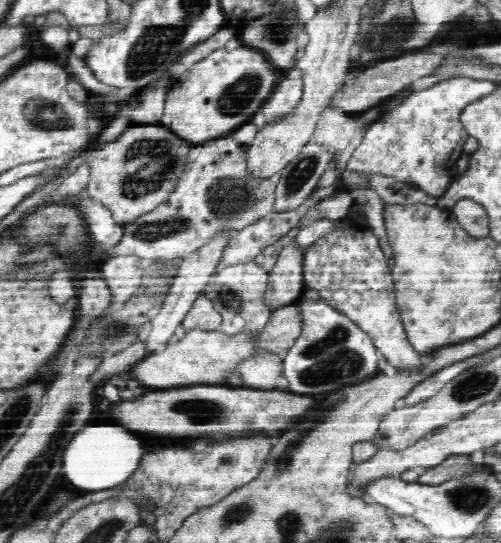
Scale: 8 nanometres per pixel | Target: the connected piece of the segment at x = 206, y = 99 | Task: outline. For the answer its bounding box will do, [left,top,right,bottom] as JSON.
[163,46,283,142]

